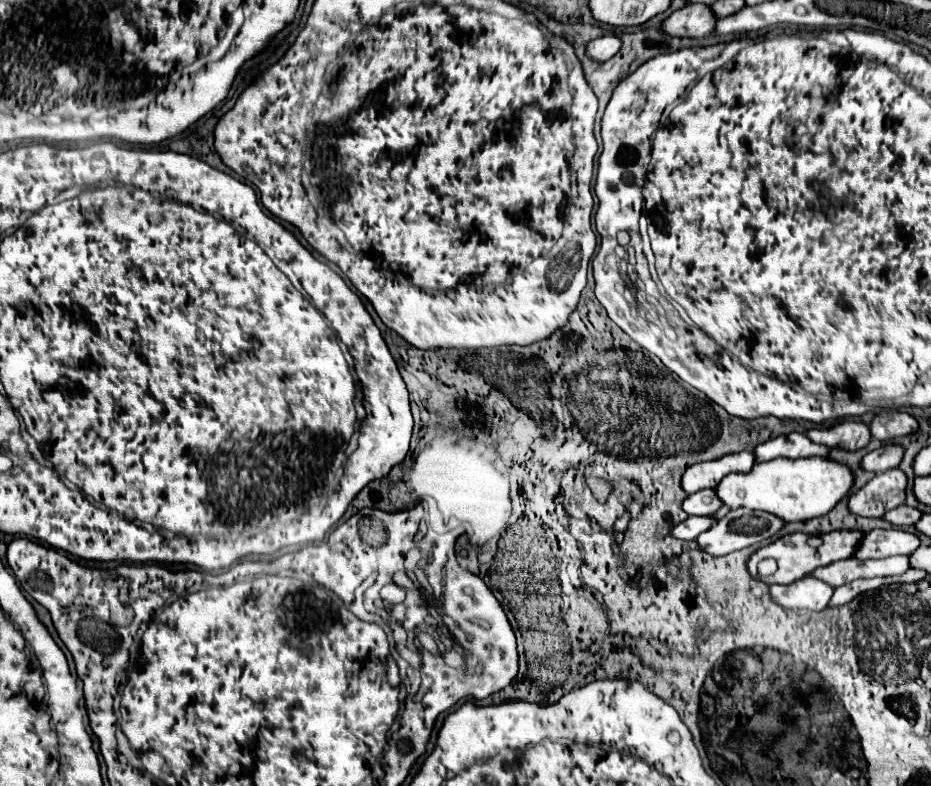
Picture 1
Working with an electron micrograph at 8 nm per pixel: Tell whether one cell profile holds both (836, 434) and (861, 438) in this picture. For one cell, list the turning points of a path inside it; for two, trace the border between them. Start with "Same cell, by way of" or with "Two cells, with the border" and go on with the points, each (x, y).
Same cell, by way of (864, 433)

